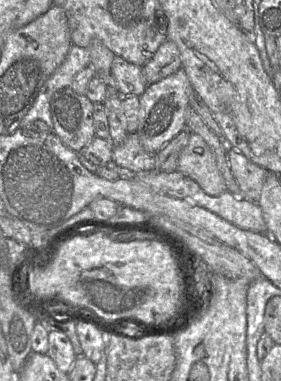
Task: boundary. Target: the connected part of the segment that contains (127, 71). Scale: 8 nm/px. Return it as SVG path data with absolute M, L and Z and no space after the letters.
M115 56L111 65L111 74L118 84L122 97L141 96L148 86L143 74L143 67Z

